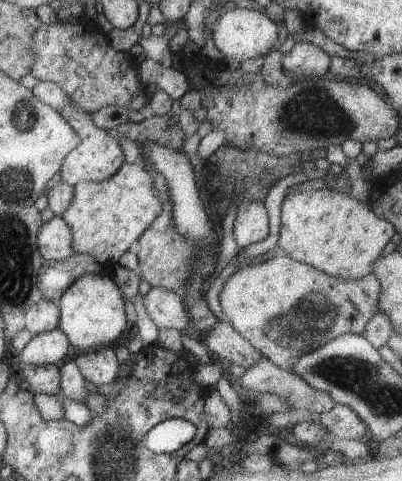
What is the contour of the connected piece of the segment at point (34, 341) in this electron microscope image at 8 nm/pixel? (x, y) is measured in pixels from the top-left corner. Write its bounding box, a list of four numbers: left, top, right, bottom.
[19,327,72,365]

